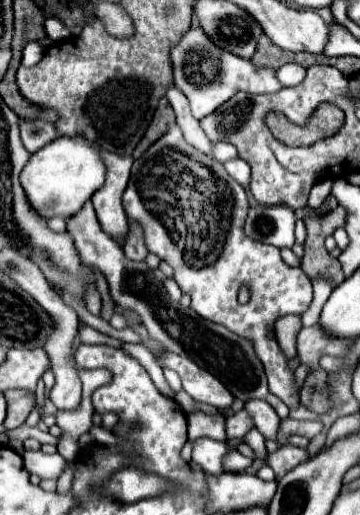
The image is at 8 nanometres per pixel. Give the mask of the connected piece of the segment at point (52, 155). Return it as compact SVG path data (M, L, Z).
M62 136L30 156L20 174L20 184L30 208L40 218L68 218L76 214L84 202L104 184L104 166L98 154L98 146L82 136Z

